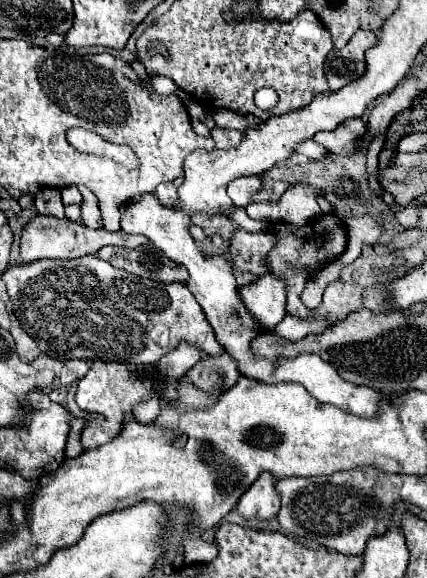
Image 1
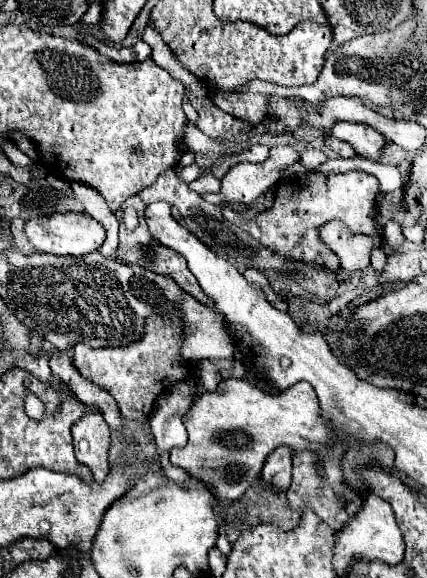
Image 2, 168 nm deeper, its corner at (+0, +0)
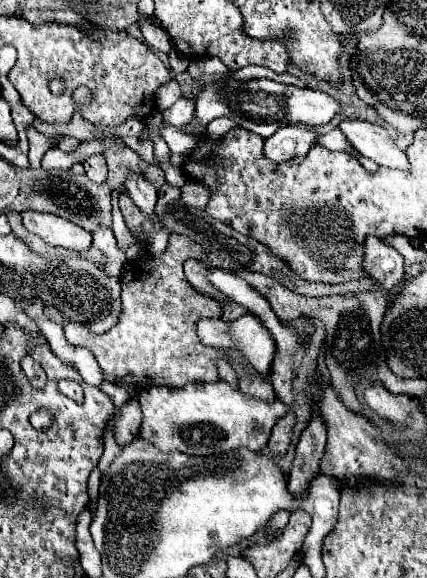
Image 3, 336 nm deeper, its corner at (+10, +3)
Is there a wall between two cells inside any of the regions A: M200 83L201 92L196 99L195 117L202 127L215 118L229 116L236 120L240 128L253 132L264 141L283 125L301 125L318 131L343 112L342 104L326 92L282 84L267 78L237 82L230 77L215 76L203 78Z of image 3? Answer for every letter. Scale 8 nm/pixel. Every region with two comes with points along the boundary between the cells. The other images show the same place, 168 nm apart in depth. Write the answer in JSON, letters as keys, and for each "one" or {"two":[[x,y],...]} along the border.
{"A":"one"}

